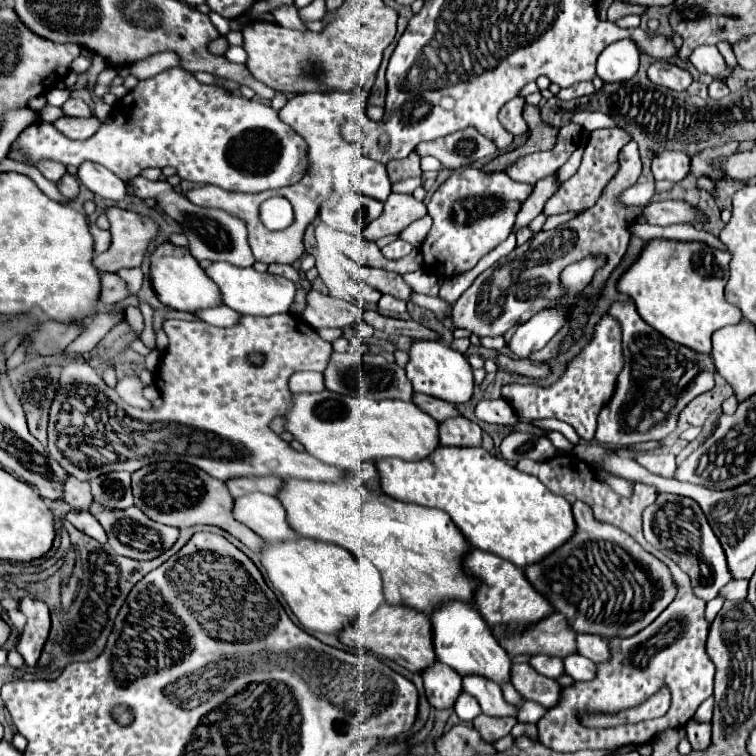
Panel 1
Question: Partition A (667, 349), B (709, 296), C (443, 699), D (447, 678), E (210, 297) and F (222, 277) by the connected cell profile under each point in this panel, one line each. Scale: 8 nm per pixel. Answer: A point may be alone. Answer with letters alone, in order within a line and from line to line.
A
B
C D
E
F

